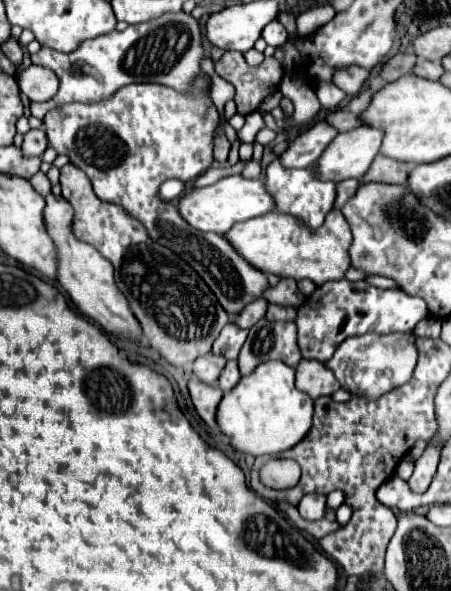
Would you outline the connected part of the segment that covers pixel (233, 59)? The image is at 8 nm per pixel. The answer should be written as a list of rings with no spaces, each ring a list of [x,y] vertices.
[[[225,51],[223,57],[215,63],[215,71],[235,87],[235,103],[239,115],[257,111],[263,97],[279,89],[283,77],[283,69],[275,57],[265,59],[259,67],[249,67],[243,55],[237,51]]]

